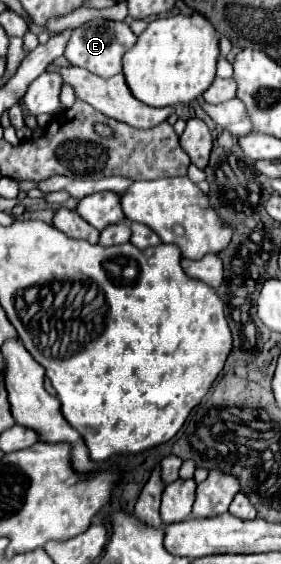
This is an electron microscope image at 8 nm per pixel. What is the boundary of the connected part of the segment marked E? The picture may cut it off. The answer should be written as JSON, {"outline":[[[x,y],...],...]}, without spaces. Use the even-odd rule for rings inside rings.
{"outline":[[[93,19],[77,27],[67,43],[65,57],[75,65],[83,67],[101,77],[113,77],[123,71],[123,55],[137,43],[137,35],[125,21],[111,21],[111,19]]]}

